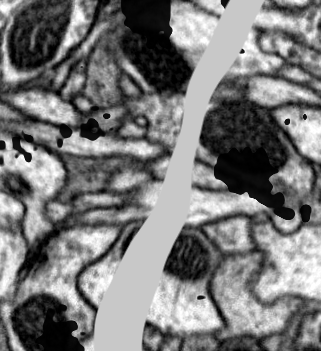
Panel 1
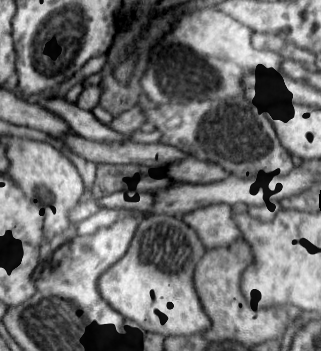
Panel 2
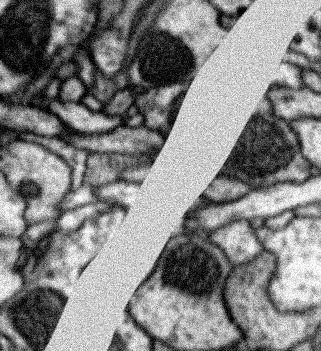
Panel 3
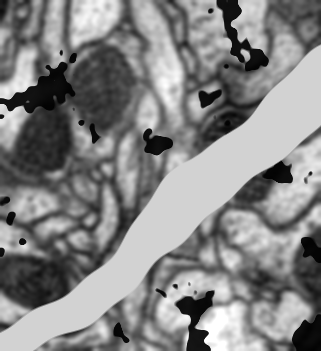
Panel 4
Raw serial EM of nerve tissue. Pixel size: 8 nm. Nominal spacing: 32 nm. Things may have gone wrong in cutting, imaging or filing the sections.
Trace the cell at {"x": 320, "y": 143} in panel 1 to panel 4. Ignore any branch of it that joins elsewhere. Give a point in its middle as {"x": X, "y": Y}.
{"x": 95, "y": 6}

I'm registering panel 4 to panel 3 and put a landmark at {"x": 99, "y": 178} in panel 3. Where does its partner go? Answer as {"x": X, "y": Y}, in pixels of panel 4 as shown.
{"x": 193, "y": 243}

